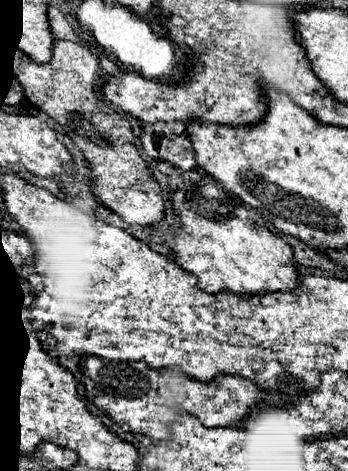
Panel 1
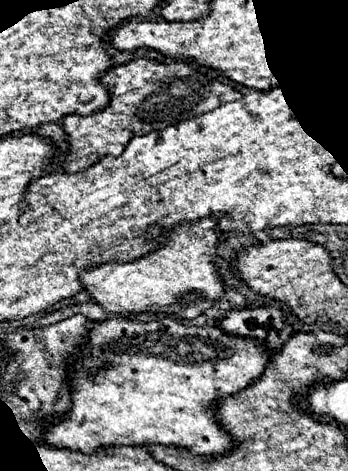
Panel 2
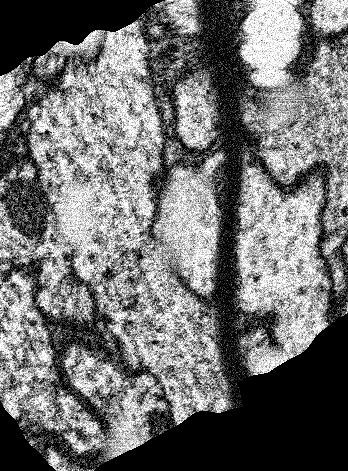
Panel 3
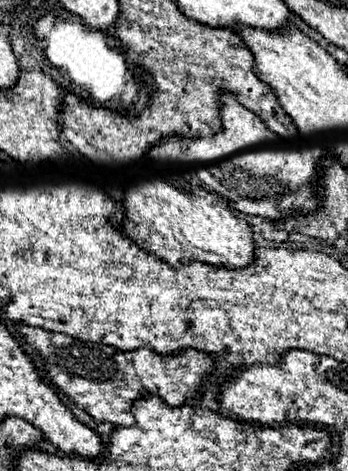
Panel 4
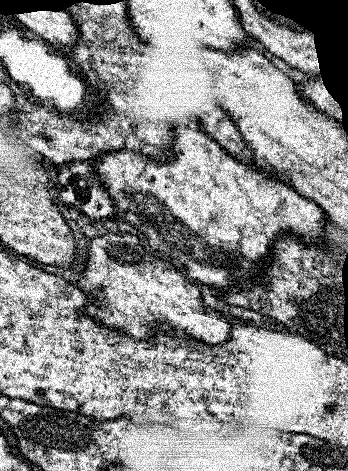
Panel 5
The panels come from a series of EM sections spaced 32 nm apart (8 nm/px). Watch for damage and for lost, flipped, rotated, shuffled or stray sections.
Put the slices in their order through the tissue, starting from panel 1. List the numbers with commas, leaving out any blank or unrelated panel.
1, 3, 4, 5, 2

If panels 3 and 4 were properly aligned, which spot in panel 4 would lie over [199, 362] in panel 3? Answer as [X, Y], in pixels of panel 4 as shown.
[308, 301]

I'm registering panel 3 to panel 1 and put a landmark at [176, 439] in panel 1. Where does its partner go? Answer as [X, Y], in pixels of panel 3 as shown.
[6, 286]

